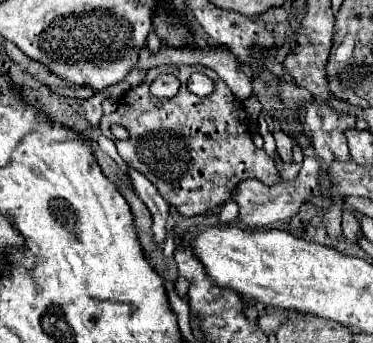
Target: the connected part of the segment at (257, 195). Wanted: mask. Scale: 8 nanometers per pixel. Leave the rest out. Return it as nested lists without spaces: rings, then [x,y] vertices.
[[[302,161],[302,169],[296,179],[286,181],[280,179],[274,185],[264,185],[258,179],[244,179],[236,187],[236,203],[240,205],[238,213],[238,223],[244,227],[268,227],[276,221],[290,219],[298,213],[300,205],[310,197],[310,195],[320,195],[318,193],[318,161]]]

